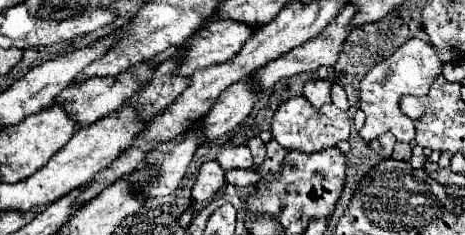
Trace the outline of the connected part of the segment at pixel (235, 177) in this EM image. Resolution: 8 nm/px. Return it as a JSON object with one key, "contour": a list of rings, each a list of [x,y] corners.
{"contour":[[[249,168],[249,170],[227,170],[225,172],[225,182],[233,184],[237,188],[255,186],[259,182],[259,174],[253,168]]]}

